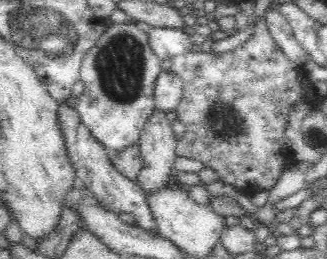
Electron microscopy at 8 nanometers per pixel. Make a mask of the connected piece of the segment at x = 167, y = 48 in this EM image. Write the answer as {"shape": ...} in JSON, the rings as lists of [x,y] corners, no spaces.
{"shape":[[[151,27],[148,37],[160,58],[167,58],[173,54],[185,54],[193,48],[191,34],[187,34],[183,29]]]}

